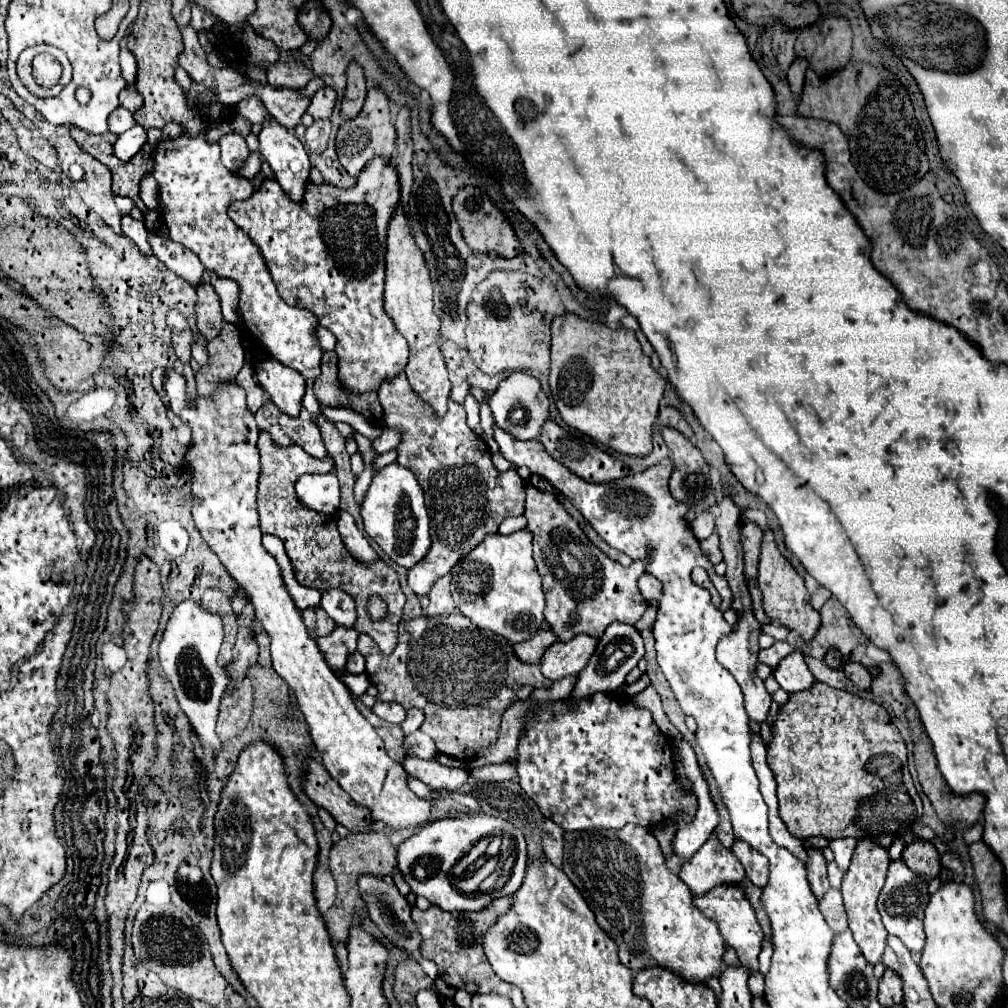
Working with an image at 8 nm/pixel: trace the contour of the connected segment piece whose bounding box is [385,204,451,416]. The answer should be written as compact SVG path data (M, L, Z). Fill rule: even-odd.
M401 204L391 214L391 224L387 226L387 252L385 252L385 312L393 320L395 328L409 342L409 362L405 374L413 390L435 408L439 416L447 412L447 400L451 392L451 382L447 378L447 366L439 350L439 316L433 310L433 284L423 260L423 252L415 244L411 232L411 222Z

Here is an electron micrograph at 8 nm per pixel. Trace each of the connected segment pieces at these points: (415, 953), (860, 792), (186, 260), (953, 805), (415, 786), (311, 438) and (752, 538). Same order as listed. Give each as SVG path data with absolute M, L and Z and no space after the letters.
M361 876L359 878L359 892L367 904L369 918L379 926L379 930L387 936L387 940L397 944L399 948L407 950L411 954L411 958L415 958L423 966L423 970L435 980L437 978L437 966L431 960L421 958L421 954L419 954L421 936L415 928L415 922L411 922L411 906L407 902L407 898L401 896L401 892L393 884L387 884L383 878L373 878L373 876Z
M815 682L813 688L809 690L803 690L803 692L795 692L791 694L789 702L785 706L781 706L779 710L779 716L771 728L773 732L773 740L767 748L767 762L769 762L769 768L773 770L775 774L775 780L777 780L777 796L779 796L779 814L783 818L783 822L787 824L789 832L801 840L805 838L811 838L811 836L825 836L829 840L835 840L835 838L857 838L857 840L863 840L863 838L873 838L877 840L879 844L883 844L883 848L889 848L891 842L899 836L907 836L913 828L913 824L921 818L921 798L917 794L917 788L913 784L913 778L909 774L909 768L907 768L907 746L905 746L905 740L903 736L899 734L899 730L895 728L895 724L891 722L891 716L887 714L887 710L873 702L873 700L863 700L855 694L849 694L849 692L843 692L843 690L835 690L823 682Z
M149 232L149 244L155 252L155 256L165 262L165 266L187 280L191 286L199 286L199 280L203 280L205 266L199 262L199 258L183 248L181 244L175 244L173 240L165 240L159 232Z
M911 704L905 714L907 714L909 726L911 726L911 730L913 730L913 742L915 742L915 754L913 754L913 756L915 756L915 768L917 768L917 772L919 772L919 782L921 782L921 786L923 786L927 798L931 800L933 808L937 810L937 816L939 816L943 822L947 822L947 824L957 824L957 822L961 822L965 828L967 828L967 826L973 826L973 824L979 820L979 816L981 816L981 812L983 812L983 808L985 808L985 796L979 794L979 792L971 792L971 794L967 794L967 796L963 798L963 796L953 794L951 788L947 788L947 782L943 780L943 776L941 776L941 772L939 772L939 768L937 768L935 752L933 752L933 748L931 748L931 740L929 740L925 728L923 728L923 724L921 724L921 720L919 720L917 708Z
M409 776L407 784L409 784L409 788L411 788L411 790L413 790L417 796L421 796L421 798L427 798L427 800L429 800L429 798L435 798L435 794L431 792L431 788L429 788L427 784L419 782L417 778L411 778L411 776Z
M285 414L279 416L279 424L283 428L283 432L287 432L287 436L291 438L293 444L301 446L305 452L309 452L315 458L323 458L327 456L327 450L323 446L319 428L307 418L287 418Z
M745 522L743 524L743 528L741 528L741 544L743 544L743 550L745 550L745 576L747 578L757 576L761 538L763 538L763 530L755 522Z

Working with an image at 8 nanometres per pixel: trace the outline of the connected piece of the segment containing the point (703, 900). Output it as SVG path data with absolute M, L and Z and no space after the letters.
M723 884L715 890L709 890L703 896L695 896L693 904L709 918L717 924L721 936L725 938L725 942L729 946L733 946L737 950L737 956L741 960L741 964L745 964L751 972L757 972L757 956L761 952L761 942L763 942L763 932L761 926L755 918L755 910L751 908L749 900L745 898L743 890L735 884Z

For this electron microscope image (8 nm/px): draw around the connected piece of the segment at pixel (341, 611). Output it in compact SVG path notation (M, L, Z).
M327 590L321 598L321 608L339 624L353 626L355 624L355 602L343 590Z

